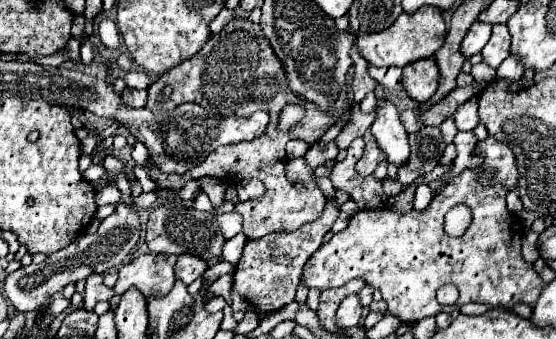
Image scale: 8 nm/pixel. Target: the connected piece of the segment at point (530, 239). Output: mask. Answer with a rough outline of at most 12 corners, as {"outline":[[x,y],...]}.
{"outline":[[529,230],[523,236],[523,258],[535,262],[539,258],[539,234]]}

